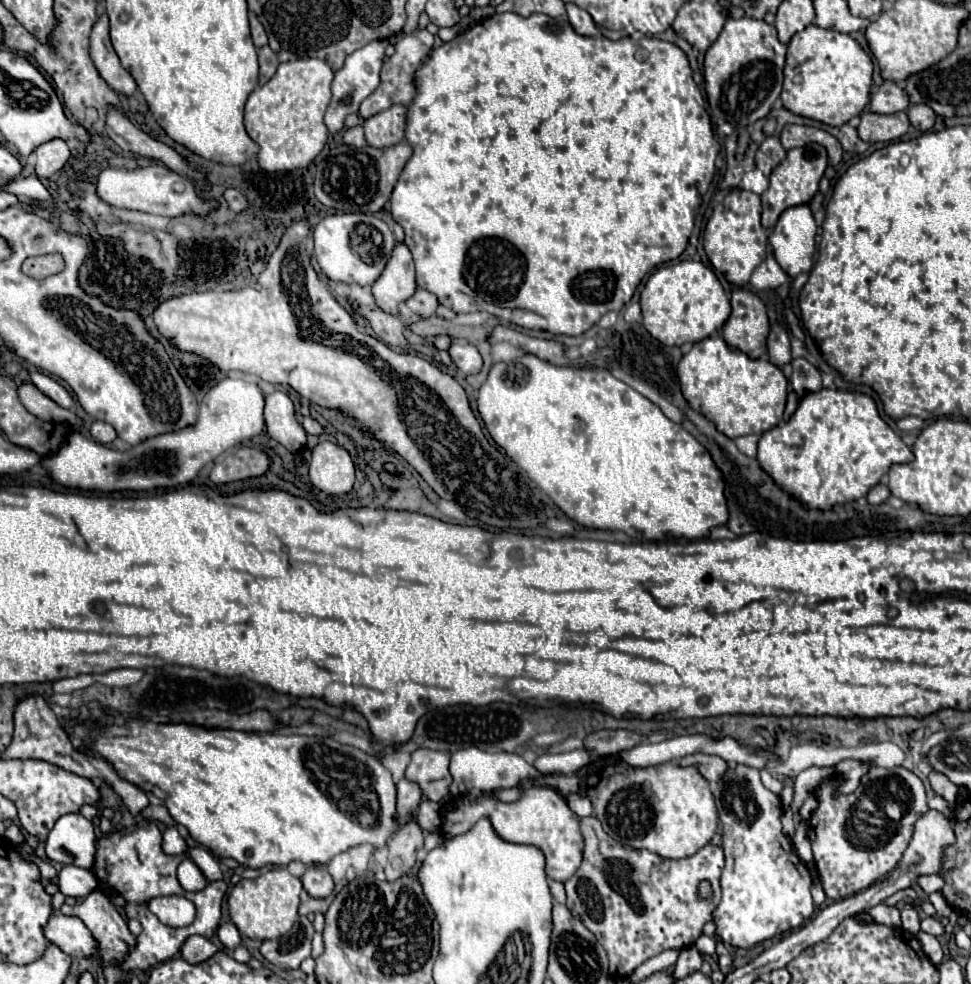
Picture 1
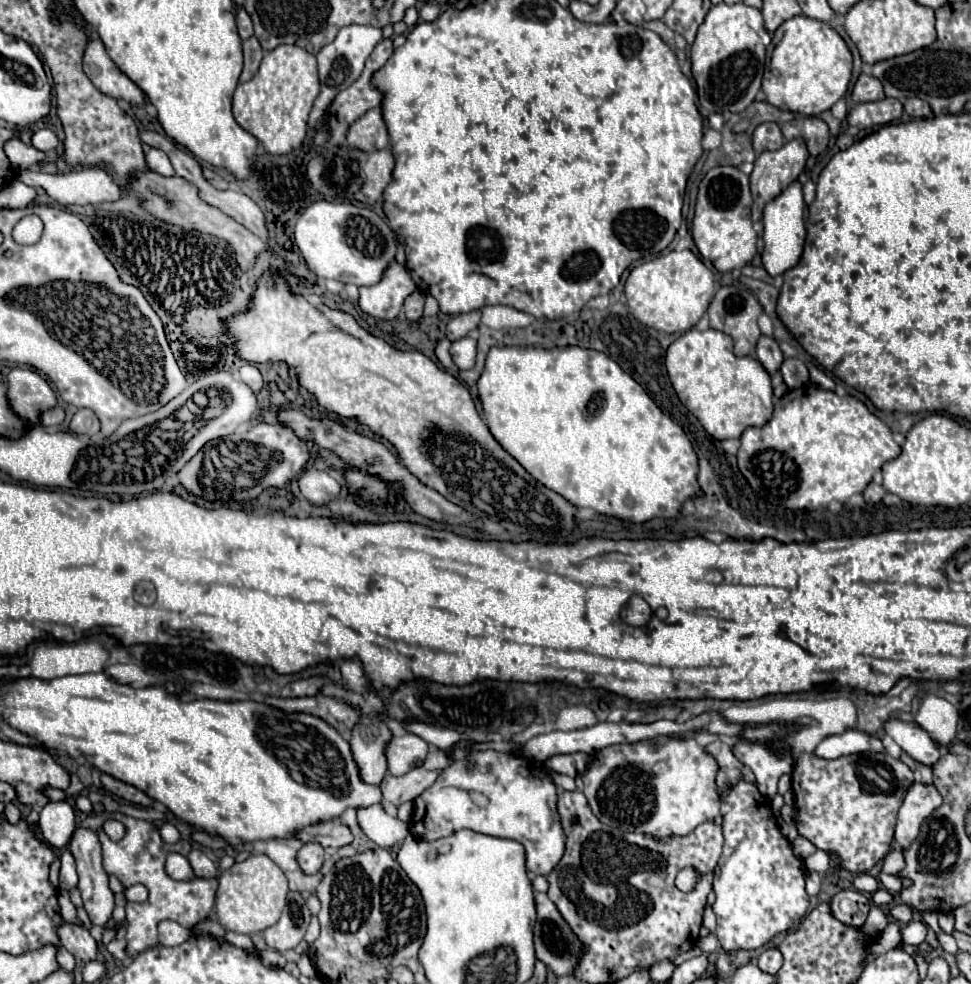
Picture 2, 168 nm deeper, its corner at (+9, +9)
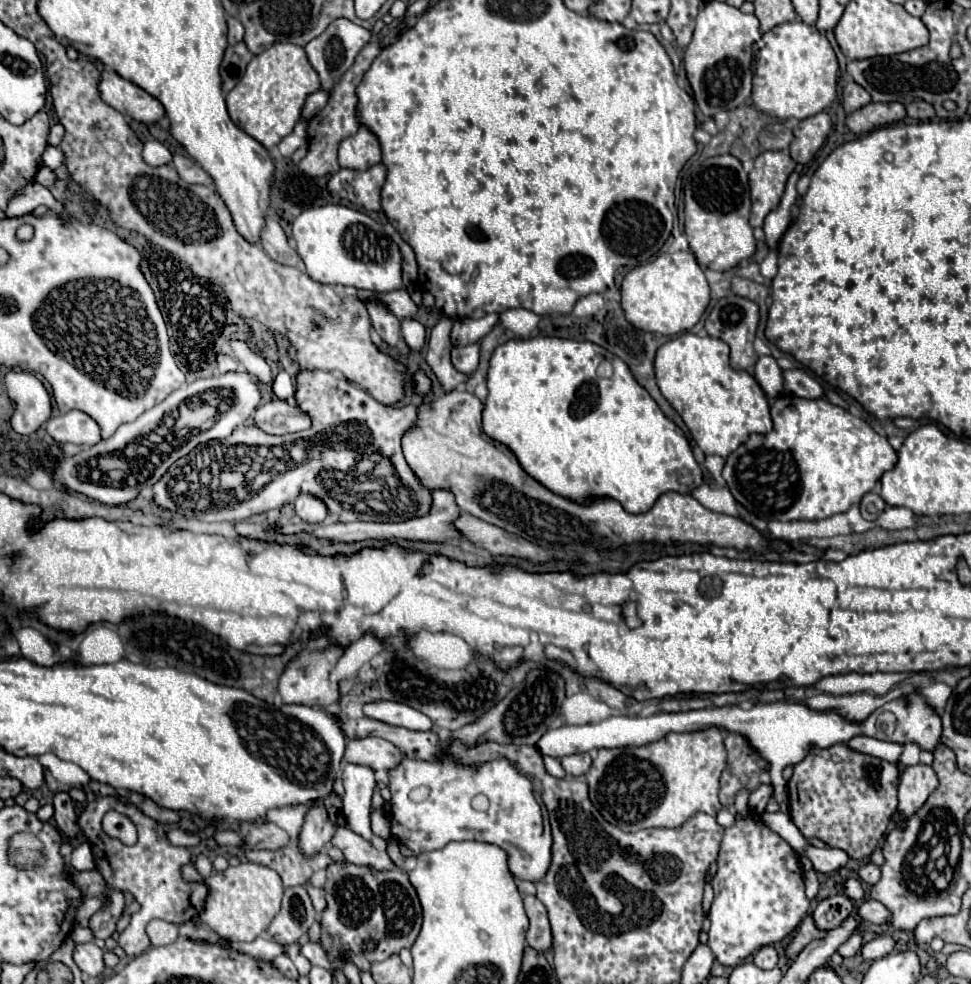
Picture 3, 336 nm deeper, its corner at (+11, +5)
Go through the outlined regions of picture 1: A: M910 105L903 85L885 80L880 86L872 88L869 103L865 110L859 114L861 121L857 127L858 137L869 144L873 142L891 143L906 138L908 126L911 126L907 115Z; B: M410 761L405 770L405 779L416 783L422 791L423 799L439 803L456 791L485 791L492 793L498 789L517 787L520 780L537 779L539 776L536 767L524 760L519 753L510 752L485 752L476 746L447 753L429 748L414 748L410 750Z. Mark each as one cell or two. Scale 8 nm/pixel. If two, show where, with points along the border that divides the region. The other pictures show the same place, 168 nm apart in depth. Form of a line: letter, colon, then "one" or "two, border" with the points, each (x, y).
A: two, border (865, 108), (876, 113), (906, 111)
B: two, border (449, 753), (448, 771), (451, 776), (450, 789), (452, 791)

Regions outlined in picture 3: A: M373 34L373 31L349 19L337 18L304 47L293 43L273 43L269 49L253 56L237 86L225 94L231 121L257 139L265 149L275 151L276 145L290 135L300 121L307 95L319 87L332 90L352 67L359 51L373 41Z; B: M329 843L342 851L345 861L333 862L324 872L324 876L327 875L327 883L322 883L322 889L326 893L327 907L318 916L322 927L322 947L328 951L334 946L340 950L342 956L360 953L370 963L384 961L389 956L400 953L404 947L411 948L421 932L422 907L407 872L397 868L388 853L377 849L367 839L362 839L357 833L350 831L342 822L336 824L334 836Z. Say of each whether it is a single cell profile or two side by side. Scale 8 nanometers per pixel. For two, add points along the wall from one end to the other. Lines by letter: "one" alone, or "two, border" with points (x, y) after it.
A: two, border (304, 47), (304, 53), (318, 76), (320, 86)
B: two, border (345, 861), (360, 866), (369, 866), (376, 870), (396, 868)

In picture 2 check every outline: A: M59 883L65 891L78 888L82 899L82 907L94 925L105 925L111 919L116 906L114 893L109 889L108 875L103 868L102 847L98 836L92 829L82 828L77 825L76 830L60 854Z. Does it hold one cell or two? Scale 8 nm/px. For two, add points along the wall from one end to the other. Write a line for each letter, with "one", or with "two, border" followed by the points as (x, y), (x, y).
A: two, border (68, 848), (74, 859), (78, 887)

